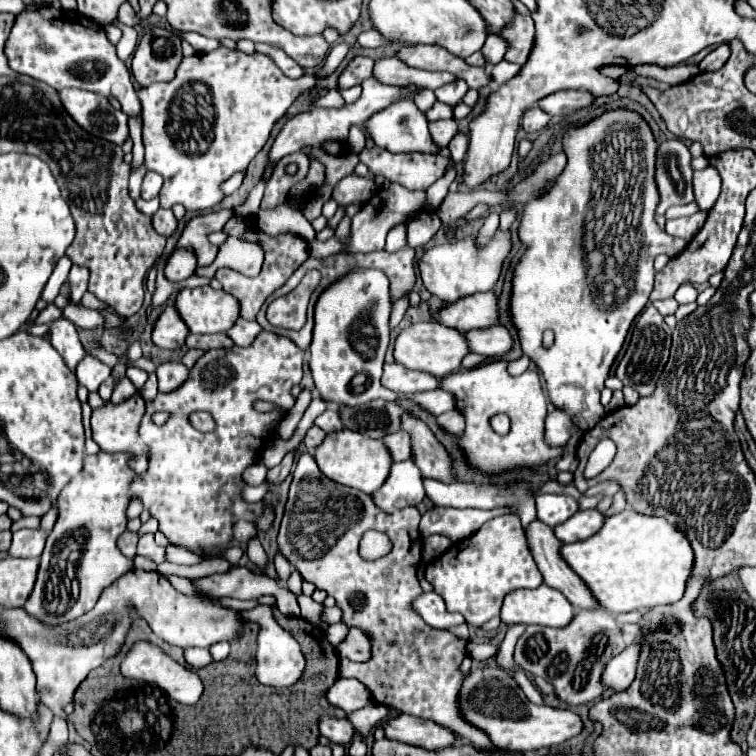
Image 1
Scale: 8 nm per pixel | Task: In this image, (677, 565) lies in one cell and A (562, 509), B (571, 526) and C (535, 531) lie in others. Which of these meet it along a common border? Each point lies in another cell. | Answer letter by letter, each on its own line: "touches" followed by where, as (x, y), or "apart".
A: apart
B: touches (589, 536)
C: touches (580, 577)

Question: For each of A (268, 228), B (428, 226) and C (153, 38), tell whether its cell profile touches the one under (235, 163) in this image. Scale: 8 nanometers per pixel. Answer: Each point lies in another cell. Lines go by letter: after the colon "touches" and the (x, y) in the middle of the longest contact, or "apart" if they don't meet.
A: apart
B: apart
C: touches (164, 81)

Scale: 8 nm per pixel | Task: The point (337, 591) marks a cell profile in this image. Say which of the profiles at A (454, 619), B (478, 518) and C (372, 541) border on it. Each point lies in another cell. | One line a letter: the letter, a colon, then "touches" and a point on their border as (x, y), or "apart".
A: touches (424, 620)
B: touches (419, 527)
C: touches (361, 538)

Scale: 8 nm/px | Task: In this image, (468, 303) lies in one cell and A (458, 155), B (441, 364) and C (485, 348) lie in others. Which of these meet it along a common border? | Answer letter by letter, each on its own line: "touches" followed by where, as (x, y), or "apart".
A: apart
B: touches (452, 326)
C: touches (480, 327)

